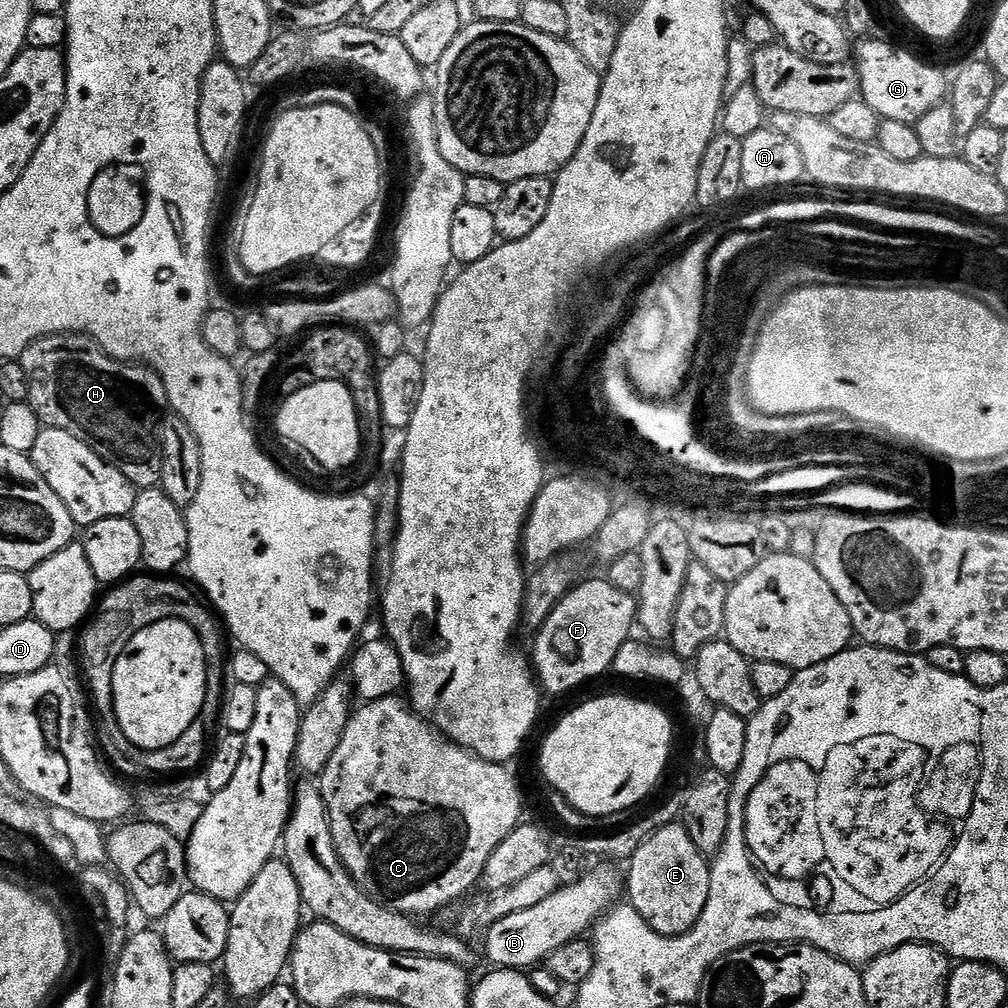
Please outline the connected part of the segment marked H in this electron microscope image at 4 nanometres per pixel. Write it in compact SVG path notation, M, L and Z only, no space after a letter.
M75 334L49 336L46 340L34 342L19 356L18 362L24 368L24 373L28 379L28 398L26 403L38 414L38 418L43 427L66 430L70 434L74 434L74 438L78 438L84 443L85 449L91 450L97 456L101 456L105 464L113 464L137 489L147 490L155 487L159 483L164 453L162 451L162 440L158 435L158 416L156 420L156 411L158 411L160 407L163 409L165 405L167 405L168 395L166 394L166 386L162 382L162 378L154 369L147 366L133 366L131 363L122 360L111 359L101 348L96 347L96 343L94 343L91 338Z

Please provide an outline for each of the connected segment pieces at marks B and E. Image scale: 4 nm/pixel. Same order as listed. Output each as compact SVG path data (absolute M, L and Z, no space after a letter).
M589 871L574 885L560 886L552 896L532 909L491 921L492 929L484 940L488 960L496 968L535 969L541 962L547 961L554 950L591 933L597 921L621 899L619 896L622 896L621 877L619 880L612 872Z
M677 822L667 824L666 827L658 829L632 855L628 866L626 896L632 907L638 910L638 914L642 914L644 921L658 934L662 934L663 936L687 936L692 931L693 926L699 922L700 915L704 913L704 907L710 895L711 882L709 857L703 856L698 850L698 846L694 846L687 827L683 823Z

